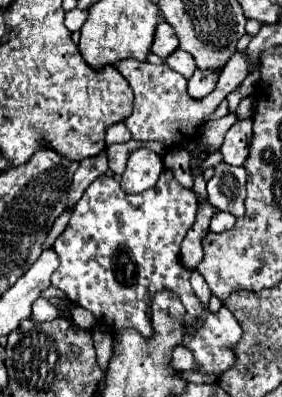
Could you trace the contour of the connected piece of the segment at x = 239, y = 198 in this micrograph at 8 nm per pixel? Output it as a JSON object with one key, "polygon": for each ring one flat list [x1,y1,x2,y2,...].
{"polygon":[[219,162,215,166,213,178,207,182,207,194,209,202,223,210,231,212,233,216,245,214,245,178,247,172,243,166,227,166,225,162]]}

